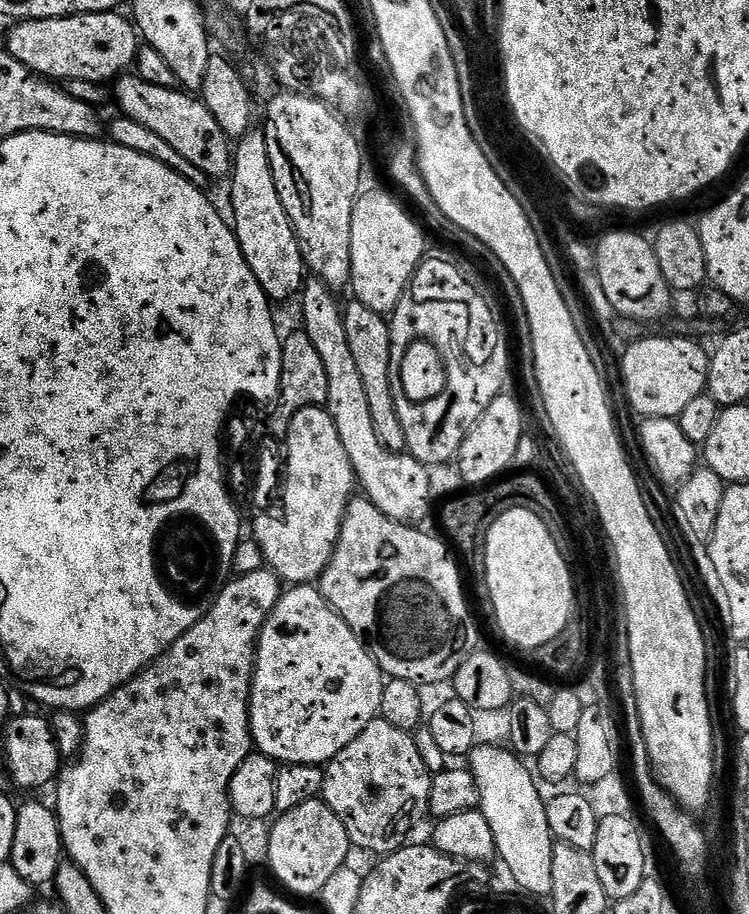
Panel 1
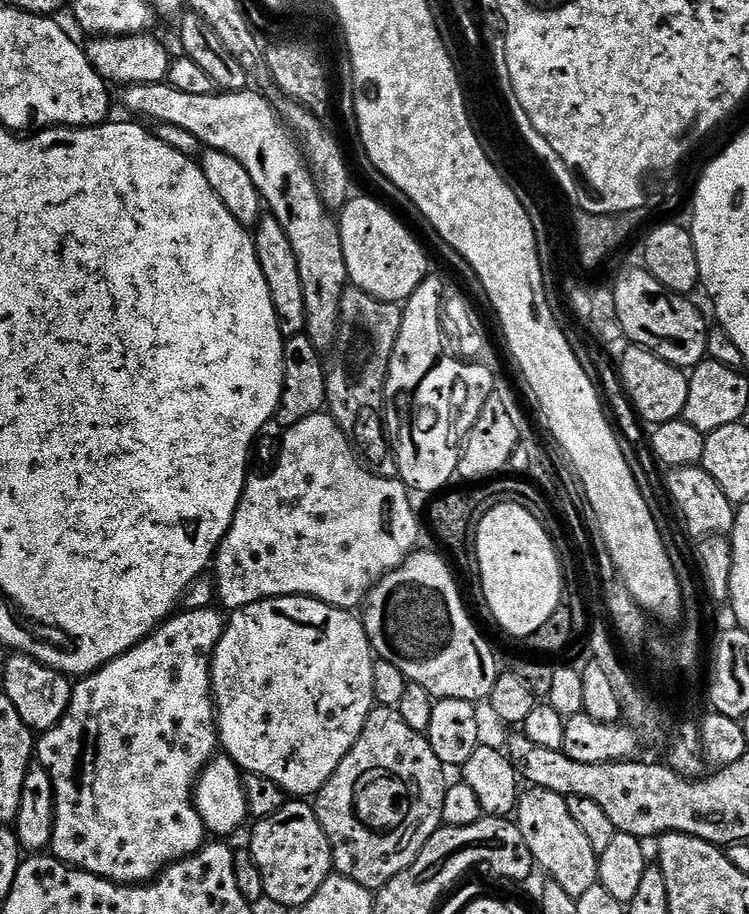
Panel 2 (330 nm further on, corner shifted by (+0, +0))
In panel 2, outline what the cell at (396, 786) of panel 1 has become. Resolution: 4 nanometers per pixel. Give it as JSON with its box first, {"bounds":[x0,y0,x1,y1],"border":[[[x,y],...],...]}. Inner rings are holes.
{"bounds":[314,706,448,890],"border":[[[383,706],[373,707],[372,712],[366,718],[366,726],[362,726],[362,734],[356,739],[354,746],[346,754],[346,758],[342,758],[338,770],[334,770],[334,774],[321,786],[314,800],[316,817],[332,847],[333,869],[335,869],[339,875],[350,878],[369,890],[379,890],[383,888],[384,885],[390,883],[399,872],[406,871],[406,869],[416,861],[418,854],[424,849],[428,839],[442,826],[442,802],[448,789],[446,779],[444,780],[444,772],[446,772],[445,765],[440,763],[438,754],[434,754],[434,750],[430,746],[430,742],[425,733],[410,730],[410,726],[406,726],[406,722],[402,722],[402,714],[396,708],[385,708]]]}

